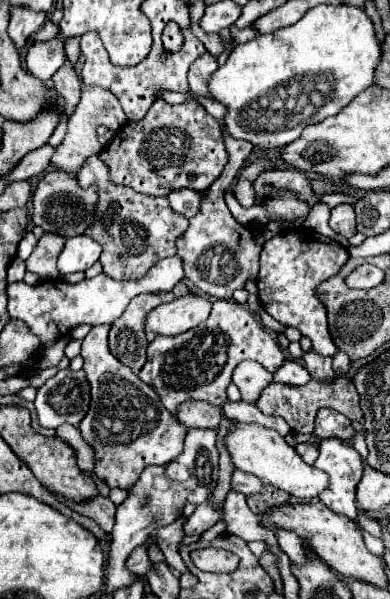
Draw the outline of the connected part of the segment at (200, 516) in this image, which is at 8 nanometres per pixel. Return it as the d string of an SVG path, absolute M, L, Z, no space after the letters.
M207 502L199 504L197 510L189 518L185 518L183 534L185 536L197 536L197 534L205 532L207 528L211 528L219 518L221 518L221 512L215 506L207 504Z

